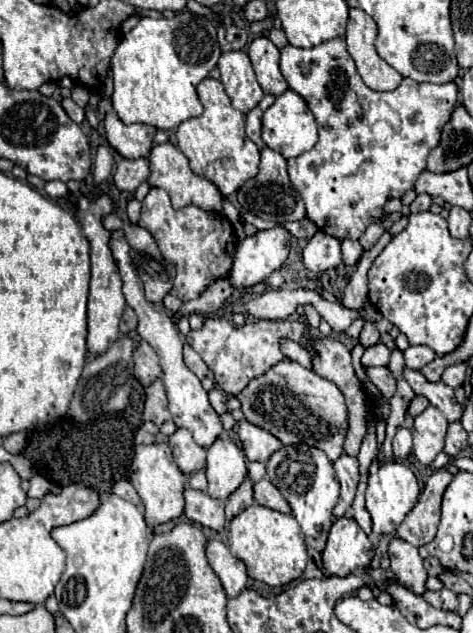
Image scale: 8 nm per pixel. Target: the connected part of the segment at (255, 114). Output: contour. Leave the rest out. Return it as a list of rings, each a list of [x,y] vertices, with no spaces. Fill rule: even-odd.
[[[267,94],[267,96],[263,96],[263,100],[261,100],[261,102],[247,114],[245,134],[247,134],[259,148],[265,146],[263,140],[261,140],[261,116],[263,116],[263,112],[265,112],[273,102],[275,102],[275,98],[273,98],[271,94]]]

